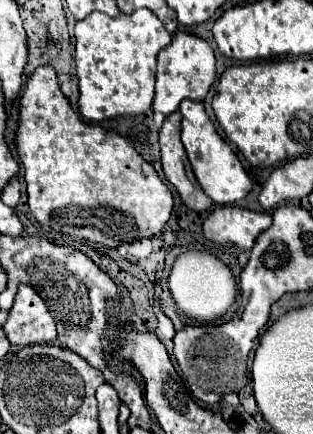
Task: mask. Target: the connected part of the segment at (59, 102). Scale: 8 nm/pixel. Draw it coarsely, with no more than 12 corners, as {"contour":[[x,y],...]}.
{"contour":[[56,70],[22,88],[30,212],[116,248],[160,234],[172,192]]}

